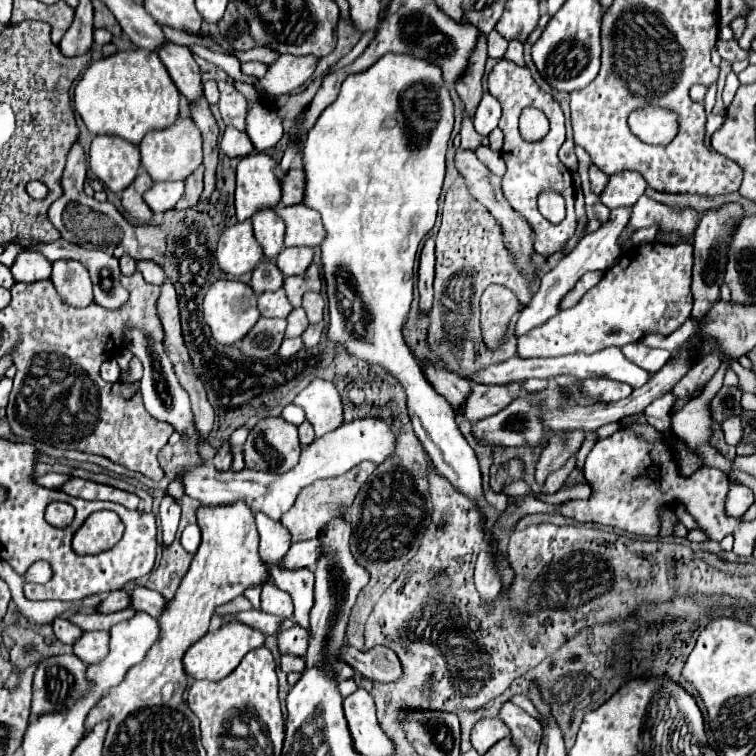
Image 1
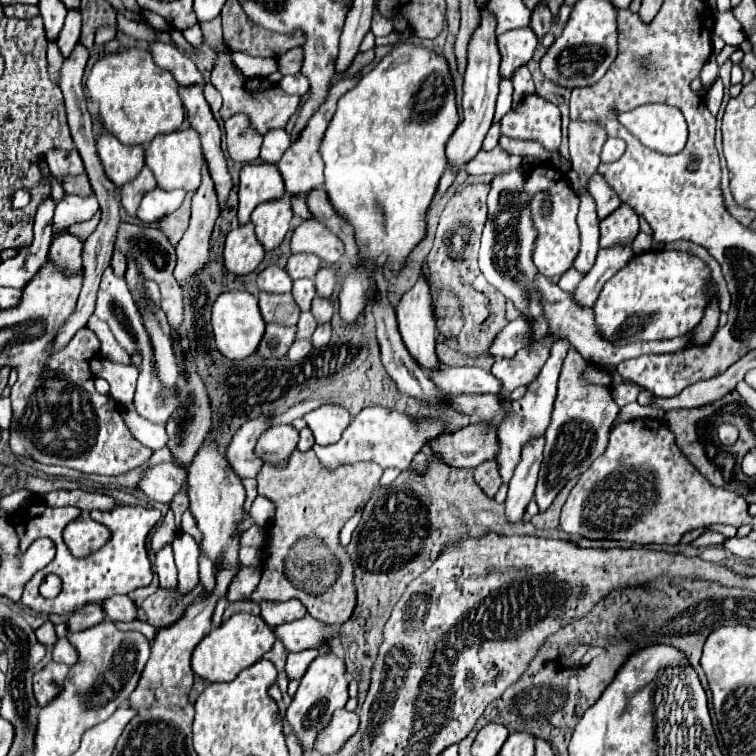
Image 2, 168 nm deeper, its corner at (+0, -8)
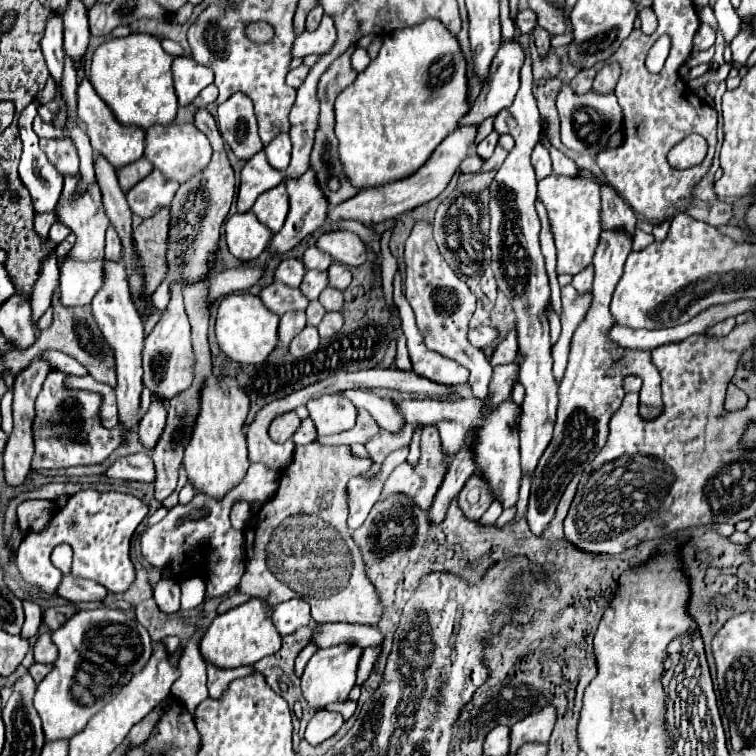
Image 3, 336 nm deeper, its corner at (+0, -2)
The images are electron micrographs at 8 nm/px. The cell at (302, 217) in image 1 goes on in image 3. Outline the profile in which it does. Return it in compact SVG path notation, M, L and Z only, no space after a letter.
M346 230L324 232L316 240L316 248L324 250L332 256L332 260L342 262L346 266L360 266L366 260L366 244L354 234Z

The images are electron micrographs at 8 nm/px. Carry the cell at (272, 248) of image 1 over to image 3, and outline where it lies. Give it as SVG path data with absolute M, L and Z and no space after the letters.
M284 184L260 194L256 198L256 204L252 206L252 212L274 234L280 232L280 228L284 226L284 220L288 216L288 194L286 194Z

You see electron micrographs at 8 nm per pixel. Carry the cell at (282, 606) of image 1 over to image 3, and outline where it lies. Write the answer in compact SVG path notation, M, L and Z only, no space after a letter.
M292 598L288 602L278 604L272 612L272 622L282 636L294 632L300 626L308 626L310 624L308 602L300 598Z

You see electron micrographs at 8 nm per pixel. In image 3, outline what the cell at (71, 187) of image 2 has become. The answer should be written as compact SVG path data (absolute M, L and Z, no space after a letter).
M70 138L64 140L40 140L42 152L48 156L50 164L62 174L62 176L76 176L78 174L78 154Z

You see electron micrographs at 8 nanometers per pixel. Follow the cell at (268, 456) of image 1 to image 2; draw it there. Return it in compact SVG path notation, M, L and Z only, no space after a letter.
M280 424L268 428L256 444L256 454L274 466L284 466L288 456L296 450L298 430L290 424Z

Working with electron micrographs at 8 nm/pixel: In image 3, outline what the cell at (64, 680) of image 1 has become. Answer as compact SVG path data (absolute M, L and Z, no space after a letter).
M34 664L34 666L30 666L30 668L28 668L28 672L30 672L30 676L34 678L34 682L36 682L36 684L40 684L40 682L42 682L42 678L44 678L52 668L54 668L52 664Z

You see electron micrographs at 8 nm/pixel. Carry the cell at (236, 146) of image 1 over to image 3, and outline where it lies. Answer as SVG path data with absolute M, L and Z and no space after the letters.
M236 92L224 104L218 106L218 128L236 158L250 160L264 148L258 136L252 100L242 92Z

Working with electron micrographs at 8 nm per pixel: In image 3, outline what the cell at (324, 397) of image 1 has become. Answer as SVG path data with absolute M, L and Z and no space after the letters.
M328 394L310 400L306 408L320 438L348 430L356 422L356 406L340 394Z

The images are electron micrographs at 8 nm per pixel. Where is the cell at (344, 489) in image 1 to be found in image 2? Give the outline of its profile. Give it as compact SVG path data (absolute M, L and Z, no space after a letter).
M294 450L292 456L288 458L288 464L282 466L282 468L264 464L260 474L258 474L258 478L256 478L258 480L258 494L262 494L266 498L272 498L272 502L276 502L276 516L274 516L274 524L266 528L268 542L266 542L266 546L262 550L262 578L260 578L260 584L256 586L256 590L252 592L252 602L256 602L256 604L260 604L264 600L266 602L288 602L290 598L296 598L308 608L308 614L312 618L316 618L316 620L320 620L324 624L344 624L344 622L348 622L348 616L352 616L352 610L356 608L356 588L354 588L354 582L352 582L352 578L354 578L354 574L352 574L352 558L348 558L348 552L338 544L338 534L340 534L342 526L354 516L354 512L370 498L370 494L374 492L374 488L376 488L376 484L380 480L380 476L382 476L382 468L376 466L374 462L354 462L352 466L340 466L336 470L328 470L326 466L320 464L320 460L316 458L314 450L308 450L308 452Z

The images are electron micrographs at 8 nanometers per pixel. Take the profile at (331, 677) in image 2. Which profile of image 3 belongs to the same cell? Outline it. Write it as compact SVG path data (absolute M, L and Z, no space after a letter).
M336 644L330 648L320 648L310 662L306 664L306 670L302 674L302 696L306 698L308 706L314 710L326 708L328 704L336 704L336 702L346 702L348 694L356 682L356 668L358 668L358 660L360 660L362 648L352 646L352 644Z

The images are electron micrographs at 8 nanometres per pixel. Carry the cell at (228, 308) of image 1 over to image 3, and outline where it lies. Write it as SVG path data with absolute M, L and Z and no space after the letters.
M240 292L240 294L228 294L222 298L216 314L216 340L220 350L236 360L236 362L246 362L246 364L260 364L266 360L266 356L274 350L278 338L278 316L270 312L262 300L254 294Z

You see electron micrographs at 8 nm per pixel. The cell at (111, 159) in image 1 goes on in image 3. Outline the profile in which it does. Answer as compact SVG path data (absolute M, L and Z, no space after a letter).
M88 76L78 86L78 116L80 116L80 120L86 126L86 134L88 134L90 142L92 142L92 148L100 156L104 156L116 170L122 168L122 166L126 166L126 164L132 164L132 162L136 162L136 160L140 160L144 156L144 130L142 128L122 126L114 118L112 110L104 104L104 100L94 92Z

